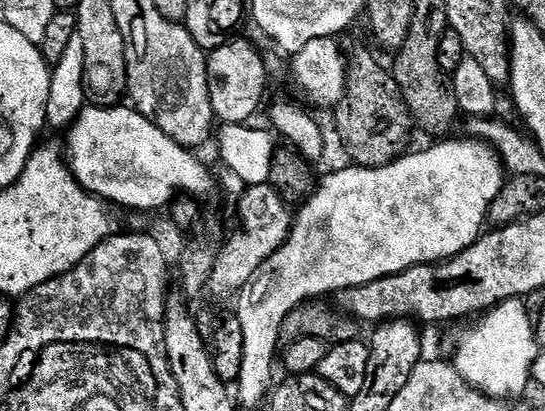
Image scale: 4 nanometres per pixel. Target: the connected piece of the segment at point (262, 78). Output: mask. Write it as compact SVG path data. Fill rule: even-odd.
M240 38L217 46L206 57L208 88L214 117L224 125L244 125L257 112L265 94L267 68L258 50Z

